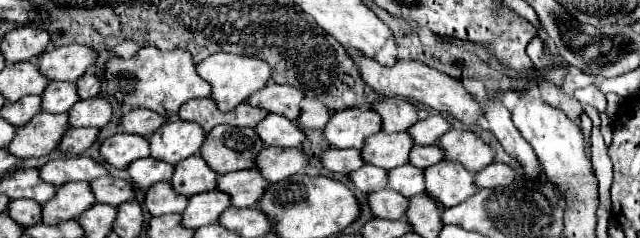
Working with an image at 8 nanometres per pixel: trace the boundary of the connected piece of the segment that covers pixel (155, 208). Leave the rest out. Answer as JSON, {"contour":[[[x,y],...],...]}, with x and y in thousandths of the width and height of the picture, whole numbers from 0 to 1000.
{"contour":[[[245,769],[245,777],[230,794],[227,870],[239,912],[242,903],[261,903],[261,895],[286,895],[292,870],[292,836],[295,828],[277,811],[270,794],[270,777]]]}

